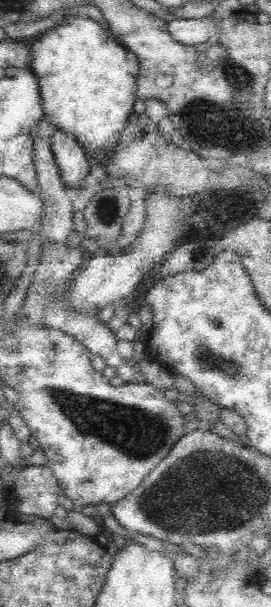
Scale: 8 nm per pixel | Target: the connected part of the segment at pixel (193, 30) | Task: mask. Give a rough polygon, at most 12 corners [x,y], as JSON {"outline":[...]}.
{"outline":[[168,17],[168,33],[181,46],[201,49],[216,29],[213,17]]}

